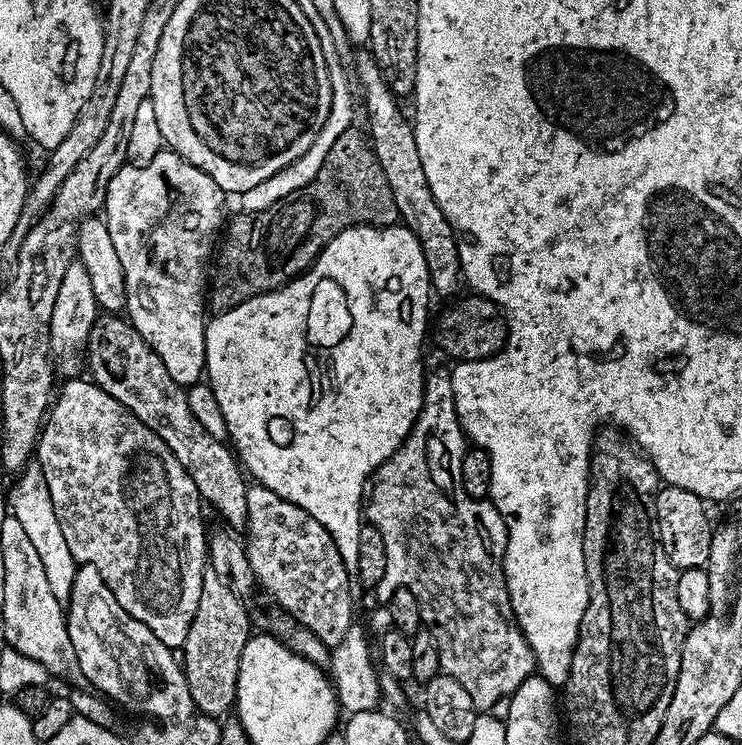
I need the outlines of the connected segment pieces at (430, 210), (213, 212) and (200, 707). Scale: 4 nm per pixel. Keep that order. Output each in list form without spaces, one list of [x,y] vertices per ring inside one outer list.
[[[371,51],[357,52],[360,53],[356,56],[356,80],[364,91],[364,112],[368,115],[366,132],[378,158],[378,166],[382,166],[382,174],[386,174],[390,194],[394,194],[394,206],[398,206],[400,215],[399,223],[409,228],[414,238],[418,238],[418,246],[422,246],[422,258],[426,258],[431,291],[435,295],[437,292],[440,296],[455,297],[461,291],[459,288],[462,288],[456,232],[450,226],[446,214],[442,214],[438,202],[434,202],[434,194],[430,194],[426,170],[422,170],[422,158],[418,158],[418,142],[413,121],[404,117],[404,112],[399,106],[401,103],[382,78],[378,62],[373,58]]]
[[[161,150],[154,158],[150,158],[150,162],[145,164],[127,163],[123,168],[120,168],[118,174],[114,174],[114,178],[110,178],[110,190],[106,190],[106,202],[102,209],[103,219],[110,230],[110,239],[114,241],[114,251],[118,254],[118,259],[122,261],[122,274],[126,278],[126,290],[128,291],[127,319],[130,321],[132,328],[138,330],[138,334],[142,334],[142,338],[152,347],[154,354],[158,354],[158,358],[162,358],[162,366],[166,366],[166,370],[170,373],[170,378],[174,378],[174,382],[185,386],[201,383],[202,377],[206,372],[204,366],[204,359],[206,358],[206,342],[204,341],[206,269],[209,267],[210,257],[217,247],[218,233],[226,224],[224,200],[226,200],[224,191],[205,172],[198,170],[189,160],[183,160],[177,152]]]
[[[205,571],[202,598],[198,598],[198,610],[182,649],[182,667],[190,686],[190,698],[194,698],[197,712],[213,718],[220,718],[223,712],[231,713],[236,702],[238,666],[250,635],[248,612],[240,600],[243,600],[241,593],[225,577]]]

